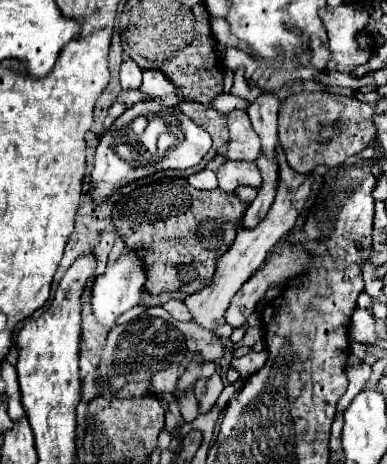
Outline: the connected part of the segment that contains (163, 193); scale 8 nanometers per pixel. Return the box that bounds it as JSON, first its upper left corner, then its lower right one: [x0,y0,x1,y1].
[69,176,249,294]

